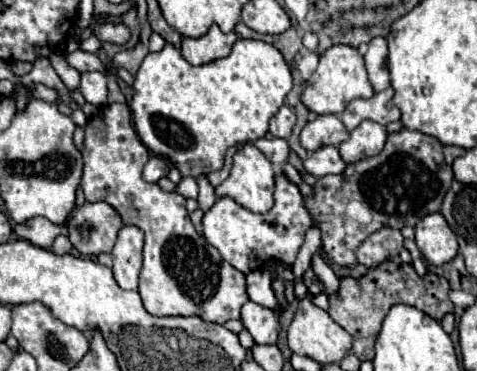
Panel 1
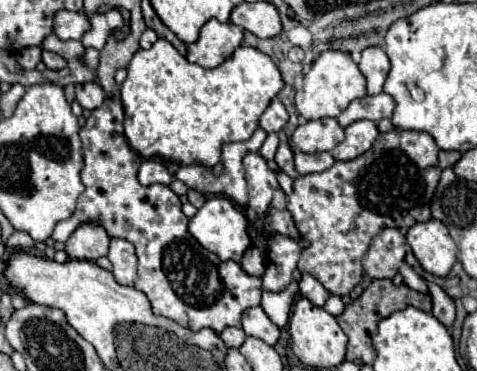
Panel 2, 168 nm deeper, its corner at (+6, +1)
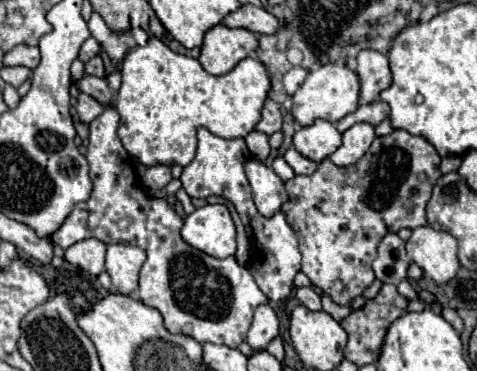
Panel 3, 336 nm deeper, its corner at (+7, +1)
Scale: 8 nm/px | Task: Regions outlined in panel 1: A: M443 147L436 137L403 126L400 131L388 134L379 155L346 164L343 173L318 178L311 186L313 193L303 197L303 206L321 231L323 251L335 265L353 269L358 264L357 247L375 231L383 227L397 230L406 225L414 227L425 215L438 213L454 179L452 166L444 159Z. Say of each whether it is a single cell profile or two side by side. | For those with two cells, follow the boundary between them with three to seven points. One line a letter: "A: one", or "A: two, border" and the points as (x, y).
A: one

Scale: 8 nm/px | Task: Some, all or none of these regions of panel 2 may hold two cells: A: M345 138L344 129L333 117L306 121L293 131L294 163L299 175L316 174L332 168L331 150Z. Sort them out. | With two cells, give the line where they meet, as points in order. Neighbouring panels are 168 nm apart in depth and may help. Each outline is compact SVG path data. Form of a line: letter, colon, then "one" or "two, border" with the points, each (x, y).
A: two, border (296, 149), (307, 153), (330, 151)

